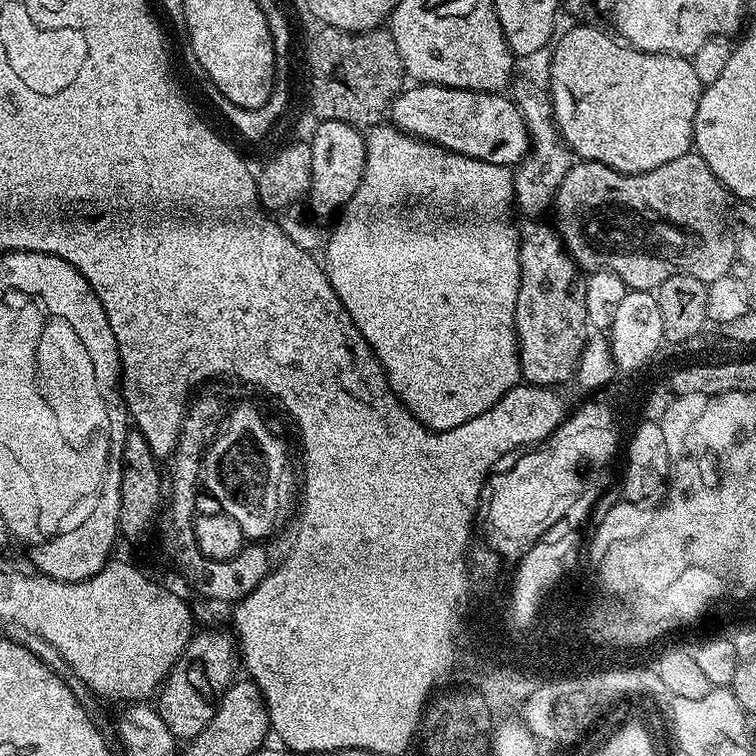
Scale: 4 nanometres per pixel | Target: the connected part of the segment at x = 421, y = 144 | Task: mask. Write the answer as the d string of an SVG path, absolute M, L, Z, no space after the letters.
M384 122L371 129L366 139L366 166L362 174L362 182L354 194L354 198L339 213L332 233L327 233L326 243L322 248L324 272L328 275L330 286L334 286L334 294L346 306L354 326L366 338L366 342L374 350L374 354L384 367L392 389L396 396L410 410L410 414L418 422L429 428L445 432L447 428L458 426L475 416L481 416L490 406L494 406L504 397L504 393L521 383L520 348L516 344L516 303L518 302L518 286L520 285L520 253L518 236L508 225L508 219L514 212L516 191L512 185L511 167L502 164L487 164L474 158L466 158L457 152L446 150L429 140L420 140L417 136L409 136L401 132L391 123Z

